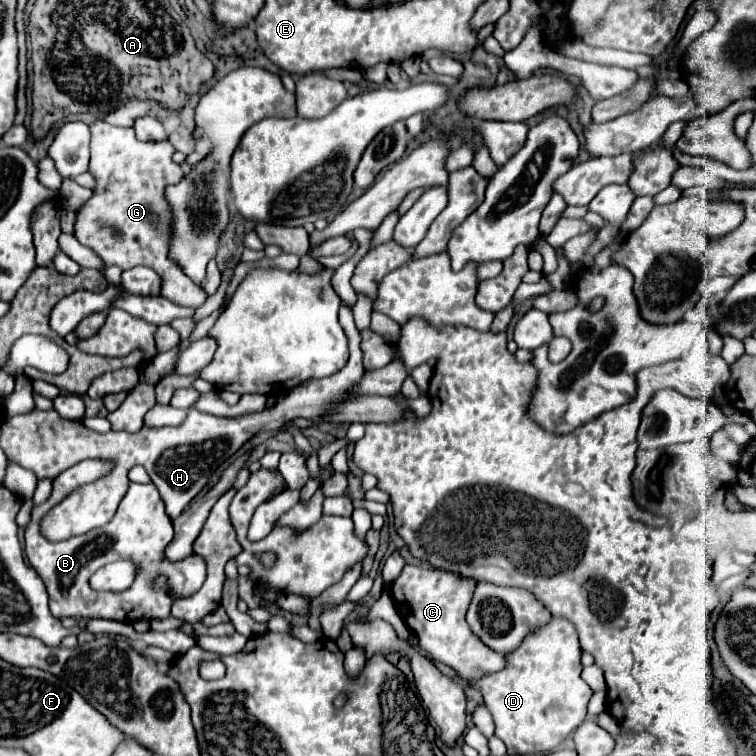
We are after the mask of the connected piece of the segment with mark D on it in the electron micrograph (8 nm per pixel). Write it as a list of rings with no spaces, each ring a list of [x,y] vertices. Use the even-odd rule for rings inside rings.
[[[552,617],[546,625],[536,627],[518,649],[504,655],[506,667],[496,673],[488,673],[476,681],[476,687],[482,691],[484,703],[488,705],[494,723],[496,723],[496,737],[500,737],[506,747],[508,755],[528,755],[528,753],[542,753],[556,749],[578,725],[586,719],[588,701],[592,697],[592,689],[580,677],[582,673],[582,649],[578,641],[576,627],[564,617]]]

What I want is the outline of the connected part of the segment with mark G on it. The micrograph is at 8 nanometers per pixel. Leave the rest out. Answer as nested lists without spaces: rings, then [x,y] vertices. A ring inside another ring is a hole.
[[[130,99],[126,105],[112,111],[104,121],[90,125],[90,173],[96,177],[96,189],[92,199],[78,211],[74,235],[82,245],[94,249],[106,267],[118,265],[120,269],[132,269],[144,265],[154,269],[162,279],[162,297],[180,307],[196,309],[206,301],[204,291],[200,291],[200,287],[168,259],[170,211],[168,203],[164,203],[164,187],[178,183],[184,177],[184,171],[172,161],[174,147],[168,141],[144,143],[136,139],[132,129],[138,117],[152,115],[156,109],[160,109],[160,103],[154,99]]]

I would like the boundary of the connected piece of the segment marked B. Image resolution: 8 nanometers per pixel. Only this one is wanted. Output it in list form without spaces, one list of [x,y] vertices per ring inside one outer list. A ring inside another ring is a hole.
[[[88,459],[66,469],[58,479],[54,479],[54,489],[50,499],[44,505],[32,509],[32,521],[26,529],[26,557],[34,567],[34,571],[42,577],[50,595],[50,611],[58,619],[64,619],[64,617],[96,619],[98,617],[98,619],[134,623],[136,619],[168,617],[174,599],[190,597],[202,587],[206,579],[206,561],[200,555],[190,555],[188,559],[178,563],[168,563],[164,559],[164,547],[170,543],[174,529],[172,529],[172,521],[164,511],[164,501],[160,499],[158,489],[154,485],[130,483],[128,493],[120,501],[118,513],[114,515],[114,519],[96,531],[88,531],[86,535],[72,537],[66,541],[56,541],[56,543],[50,543],[40,533],[40,521],[52,507],[64,501],[74,489],[82,487],[84,483],[92,483],[94,479],[98,479],[100,475],[106,475],[108,471],[110,471],[110,465],[106,461]],[[118,559],[132,559],[142,563],[142,571],[136,577],[134,585],[122,593],[98,593],[90,589],[88,579],[92,577],[92,573],[96,573],[100,567]],[[160,575],[168,579],[170,591],[152,587],[152,581]]]

